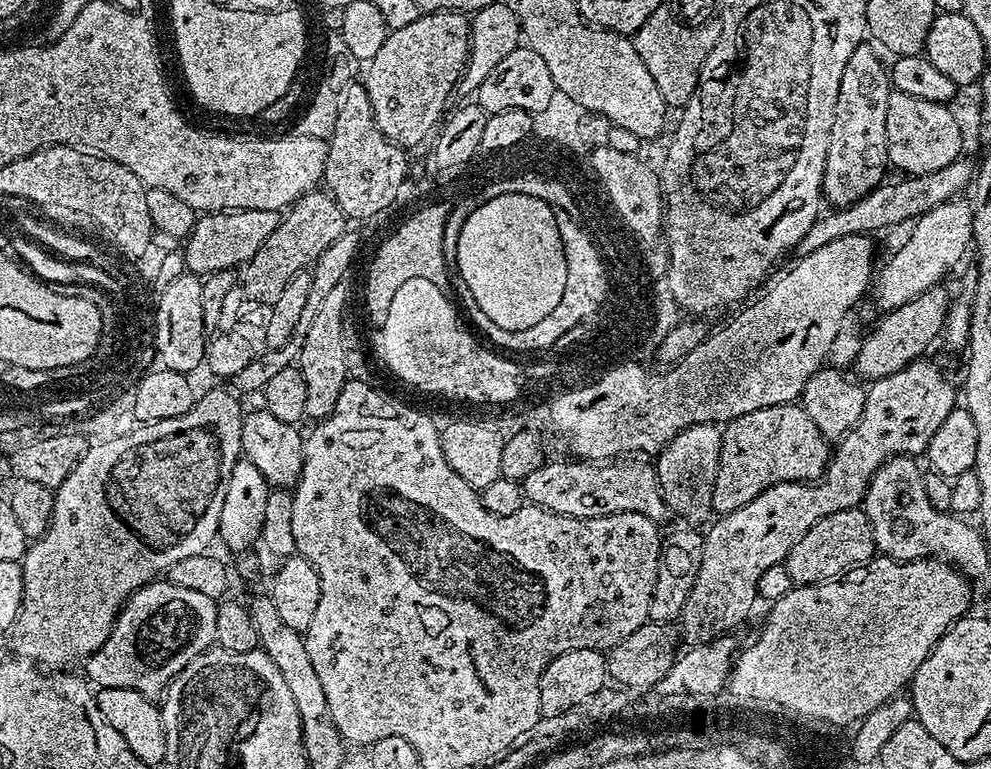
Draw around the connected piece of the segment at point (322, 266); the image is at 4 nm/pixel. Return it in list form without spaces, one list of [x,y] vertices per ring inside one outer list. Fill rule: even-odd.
[[[347,230],[341,234],[336,241],[330,243],[326,250],[323,250],[315,264],[311,265],[312,281],[310,282],[310,295],[306,302],[306,307],[302,309],[302,318],[298,318],[298,326],[294,328],[294,334],[290,338],[290,342],[286,342],[286,346],[264,350],[261,356],[259,353],[259,355],[252,359],[250,366],[243,367],[238,375],[231,377],[231,387],[237,393],[263,393],[266,382],[270,382],[270,378],[274,378],[282,370],[293,367],[299,361],[302,354],[302,342],[306,342],[306,334],[310,331],[310,325],[318,315],[319,308],[322,307],[322,301],[334,291],[334,286],[345,283],[346,277],[344,275],[351,270],[352,263],[356,260],[356,251],[360,248],[360,240],[352,232],[352,230]]]

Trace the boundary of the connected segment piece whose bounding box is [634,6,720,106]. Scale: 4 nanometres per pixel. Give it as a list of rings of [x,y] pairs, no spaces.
[[[662,6],[638,29],[634,34],[634,43],[642,62],[658,82],[658,90],[662,90],[664,101],[669,106],[683,106],[687,104],[694,94],[696,83],[700,80],[700,68],[706,62],[710,50],[720,37],[720,26],[716,22],[691,25],[679,15],[667,12],[667,7]]]

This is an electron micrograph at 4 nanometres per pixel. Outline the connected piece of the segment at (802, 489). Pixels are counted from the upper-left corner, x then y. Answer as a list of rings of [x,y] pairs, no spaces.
[[[929,358],[915,360],[908,364],[898,374],[890,374],[881,380],[871,381],[867,389],[868,397],[862,412],[862,418],[839,443],[840,449],[835,449],[834,458],[829,459],[828,471],[815,482],[782,482],[770,486],[754,502],[746,502],[738,510],[720,516],[711,521],[712,529],[704,532],[702,546],[702,566],[698,566],[698,578],[694,578],[694,586],[684,603],[682,621],[688,631],[689,641],[707,642],[731,633],[752,612],[752,607],[758,603],[759,583],[762,574],[775,564],[787,561],[790,550],[798,546],[802,534],[814,526],[814,522],[822,522],[826,514],[838,514],[838,510],[850,510],[863,501],[874,474],[892,456],[919,457],[927,453],[930,438],[938,431],[938,426],[946,422],[946,416],[958,404],[958,388],[948,381],[948,376]]]

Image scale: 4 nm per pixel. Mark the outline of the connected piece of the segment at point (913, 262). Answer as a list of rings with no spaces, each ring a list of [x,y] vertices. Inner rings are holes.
[[[964,198],[948,200],[942,206],[936,206],[925,216],[919,217],[911,225],[912,233],[904,240],[904,245],[888,260],[888,265],[875,277],[874,292],[880,303],[881,313],[892,312],[906,302],[917,300],[922,293],[937,287],[940,280],[960,259],[964,251],[973,247],[972,223],[974,222],[973,205]]]

